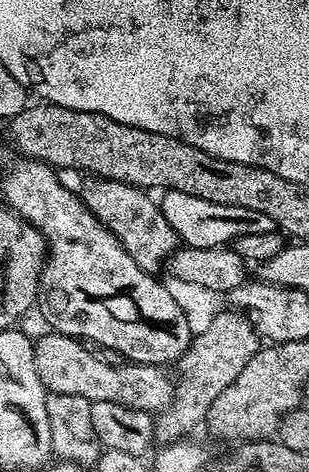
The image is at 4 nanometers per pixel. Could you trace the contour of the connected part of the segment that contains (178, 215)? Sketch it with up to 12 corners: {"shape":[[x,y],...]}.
{"shape":[[171,191],[163,224],[190,248],[273,232],[270,215]]}

